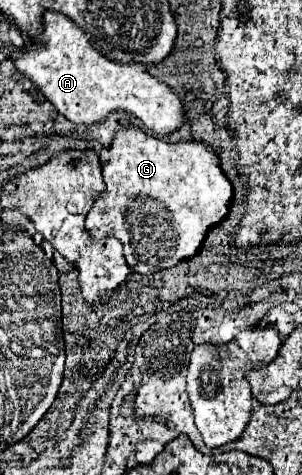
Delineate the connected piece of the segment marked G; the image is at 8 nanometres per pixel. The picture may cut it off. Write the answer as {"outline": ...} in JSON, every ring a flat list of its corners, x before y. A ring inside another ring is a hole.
{"outline":[[134,126,116,132,108,152,110,162,102,170,106,190,100,194,100,198,94,202,94,208,86,216,86,230,90,238,118,238,124,244,124,258,128,268,142,276,168,270,184,260,194,258,202,248,208,230,226,220,228,206,232,204,234,196,232,184,220,170,216,152,196,140,168,144,164,138,150,136]]}

